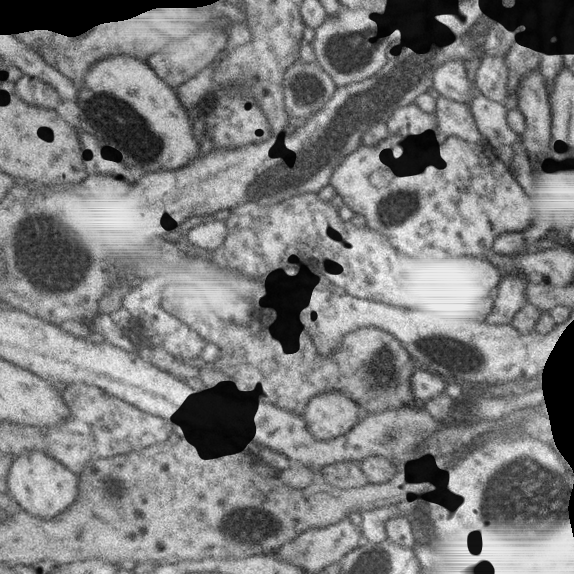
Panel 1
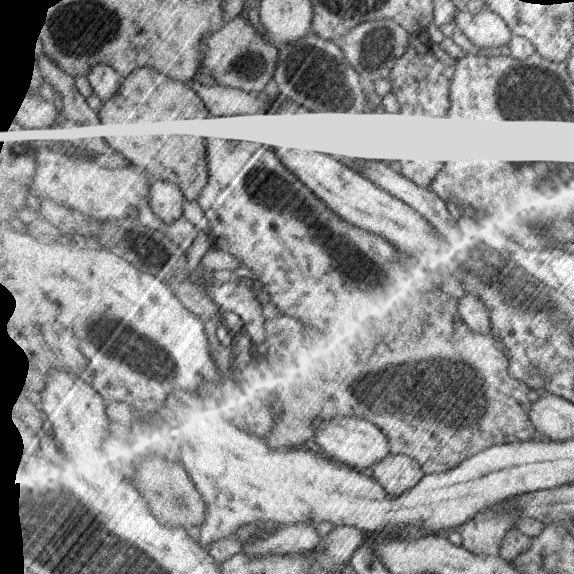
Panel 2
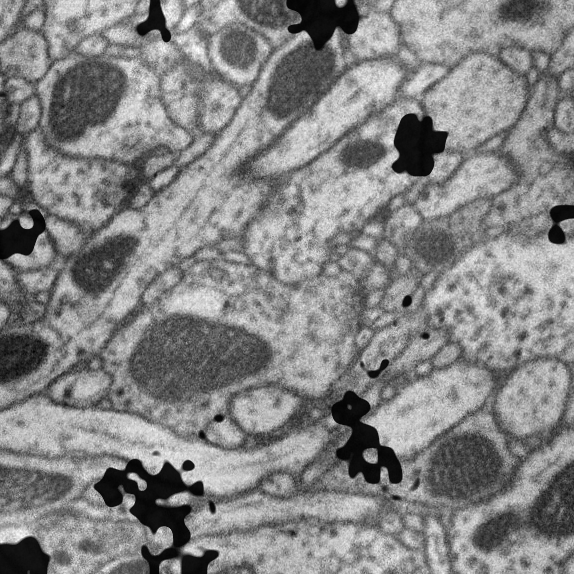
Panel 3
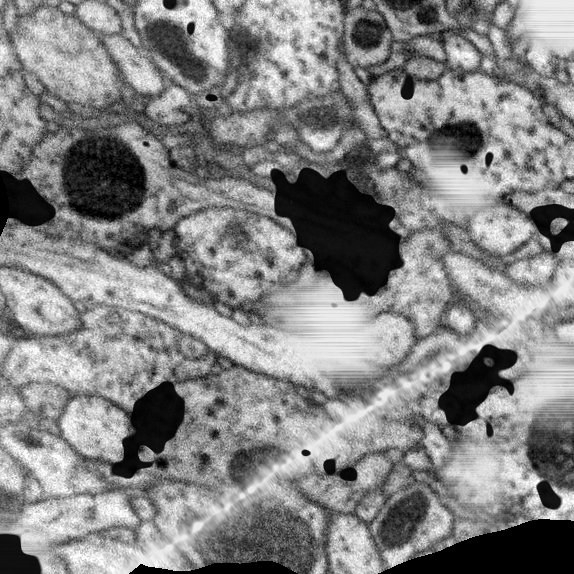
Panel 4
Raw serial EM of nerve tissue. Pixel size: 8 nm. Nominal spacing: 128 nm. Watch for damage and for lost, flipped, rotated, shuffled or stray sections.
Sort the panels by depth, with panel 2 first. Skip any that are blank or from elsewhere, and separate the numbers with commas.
2, 3, 1, 4

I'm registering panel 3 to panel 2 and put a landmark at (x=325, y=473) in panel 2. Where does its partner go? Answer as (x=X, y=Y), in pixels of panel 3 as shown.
(x=307, y=432)

